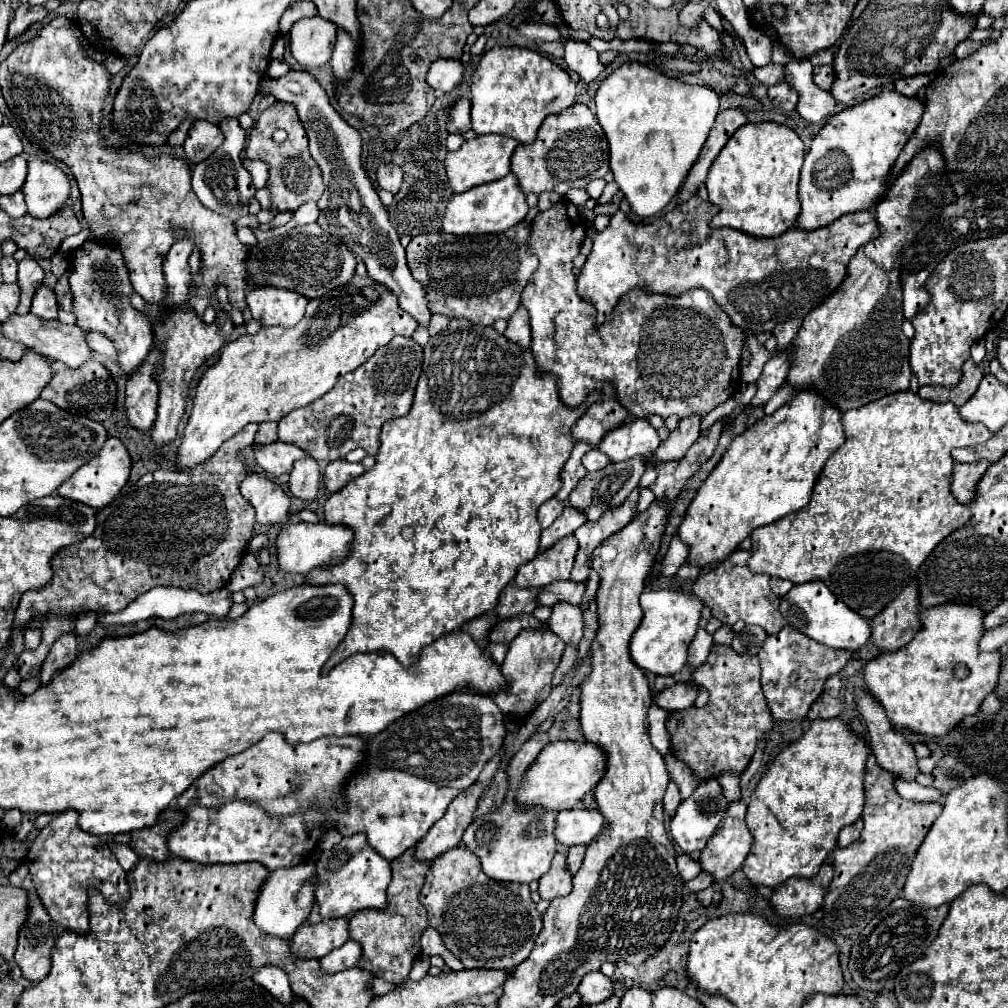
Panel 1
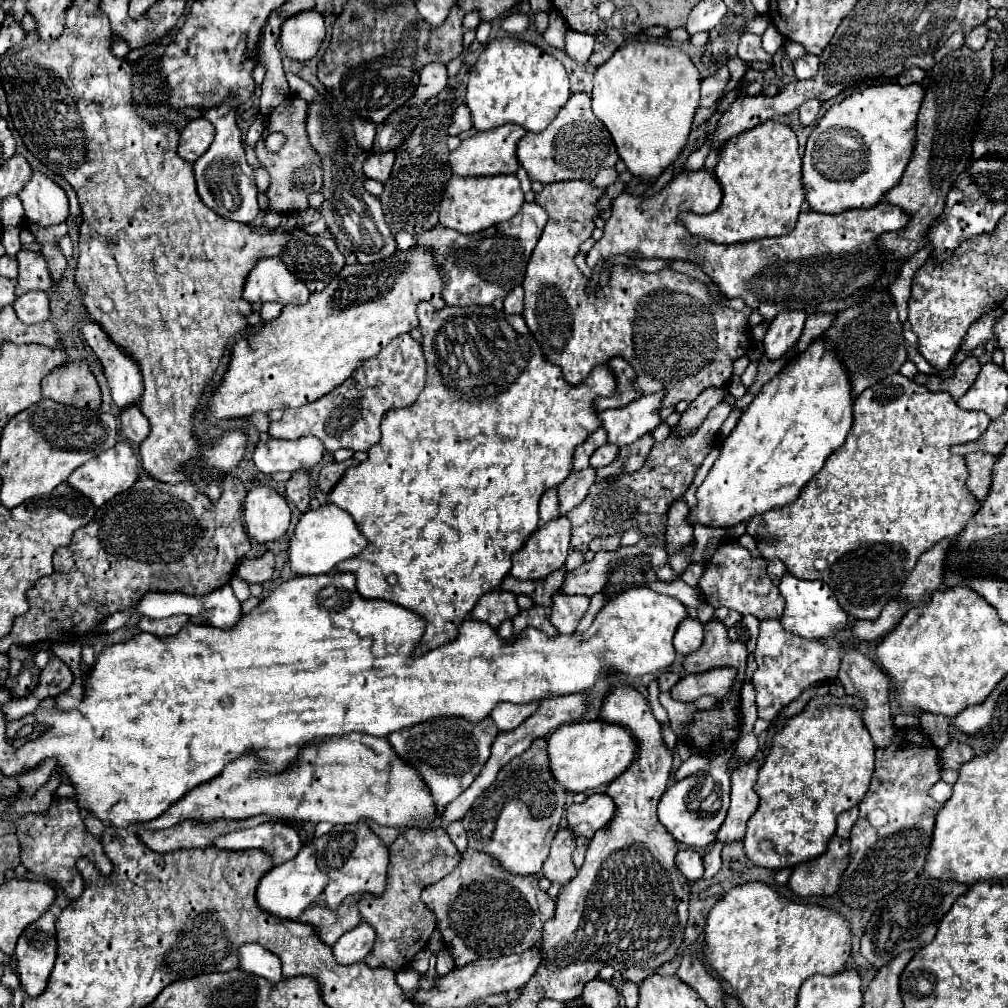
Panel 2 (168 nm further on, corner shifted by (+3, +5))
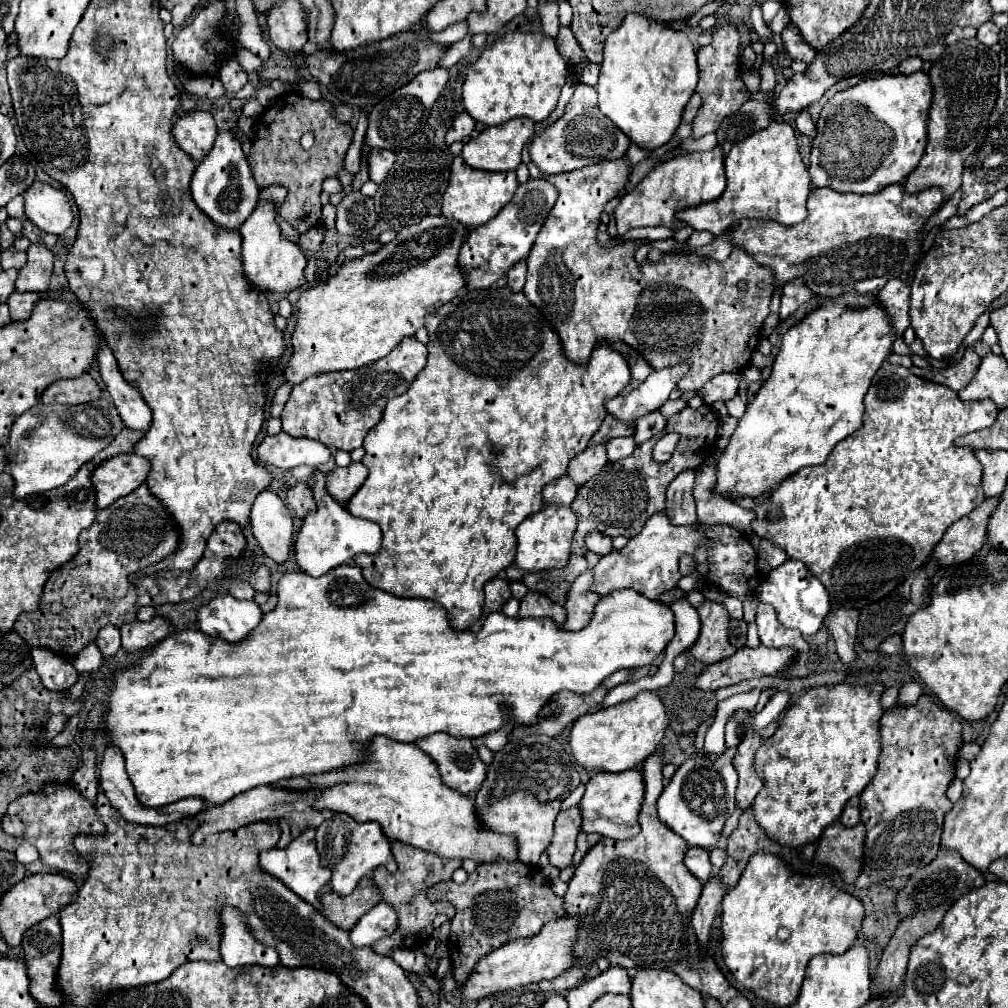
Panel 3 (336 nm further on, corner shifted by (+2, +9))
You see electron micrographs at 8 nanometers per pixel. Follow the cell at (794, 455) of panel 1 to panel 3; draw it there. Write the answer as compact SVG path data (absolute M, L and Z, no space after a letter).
M849 293L829 299L783 335L783 345L773 363L771 377L749 401L735 433L729 439L729 445L717 461L717 483L713 489L717 495L727 499L757 499L763 493L775 489L777 483L795 475L801 467L825 463L831 449L861 427L863 397L871 385L873 375L891 353L895 331L889 325L889 317L881 305L853 307L849 303L851 299L863 297Z

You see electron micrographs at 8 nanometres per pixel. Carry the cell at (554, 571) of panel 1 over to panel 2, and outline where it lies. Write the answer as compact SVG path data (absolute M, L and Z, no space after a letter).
M558 517L554 521L544 523L526 539L524 547L512 555L512 569L510 573L518 579L544 579L552 571L562 569L570 543L570 521L566 517Z

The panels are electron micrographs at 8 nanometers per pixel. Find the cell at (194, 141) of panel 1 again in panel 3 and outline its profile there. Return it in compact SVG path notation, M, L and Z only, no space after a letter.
M193 111L173 125L175 141L177 145L193 159L201 161L213 147L217 127L211 117L211 113L205 111Z

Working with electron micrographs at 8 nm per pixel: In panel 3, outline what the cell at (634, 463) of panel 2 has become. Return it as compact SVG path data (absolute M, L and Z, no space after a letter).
M659 411L649 413L649 415L641 417L641 419L635 423L633 439L635 439L637 445L639 445L639 443L643 443L643 441L647 441L647 439L651 439L651 437L657 437L657 435L663 433L665 423L667 423L667 421L665 421L665 417L663 417Z

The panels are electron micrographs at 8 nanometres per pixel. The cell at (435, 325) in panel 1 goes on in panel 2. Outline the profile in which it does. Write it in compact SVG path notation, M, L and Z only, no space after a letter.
M414 245L406 251L396 251L392 257L374 261L368 265L356 263L346 265L320 293L312 293L306 305L286 305L278 319L266 323L262 331L242 337L234 343L232 361L224 375L222 385L210 397L210 415L208 421L216 423L220 419L252 415L256 411L274 411L288 407L302 407L312 403L342 381L352 377L356 369L376 357L384 345L394 337L412 331L418 327L416 307L422 301L431 302L436 310L442 309L444 281L436 269L436 261L428 247Z

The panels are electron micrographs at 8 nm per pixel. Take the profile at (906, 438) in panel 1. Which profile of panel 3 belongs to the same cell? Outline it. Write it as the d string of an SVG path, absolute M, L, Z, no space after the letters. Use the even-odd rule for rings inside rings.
M885 361L881 365L881 369L875 373L871 387L865 395L865 415L863 415L863 427L859 431L855 431L853 435L845 437L839 445L835 445L835 449L829 453L827 461L823 465L815 465L815 467L803 467L801 471L797 471L797 475L789 477L787 481L783 481L781 485L777 485L769 499L765 499L761 505L755 505L755 521L751 523L753 531L757 537L771 541L773 545L779 545L781 549L787 551L787 555L791 559L803 561L807 565L807 569L821 579L821 583L827 587L831 601L833 601L833 609L837 607L849 607L849 609L863 609L865 605L871 605L873 601L881 601L881 597L889 595L897 585L901 585L901 581L905 581L905 577L909 577L913 571L917 571L917 567L921 569L927 561L929 555L933 551L933 547L941 541L945 529L949 525L953 525L955 521L959 521L961 517L969 515L977 505L979 505L979 485L981 485L981 465L975 457L975 453L967 447L955 447L955 439L961 435L967 435L971 431L979 431L985 429L989 425L993 425L995 417L997 417L999 409L995 407L993 401L983 399L983 401L961 401L957 397L957 393L945 385L937 385L933 381L921 379L917 375L913 375L909 369L893 365L889 361ZM887 539L887 545L869 545L871 541L883 541Z

